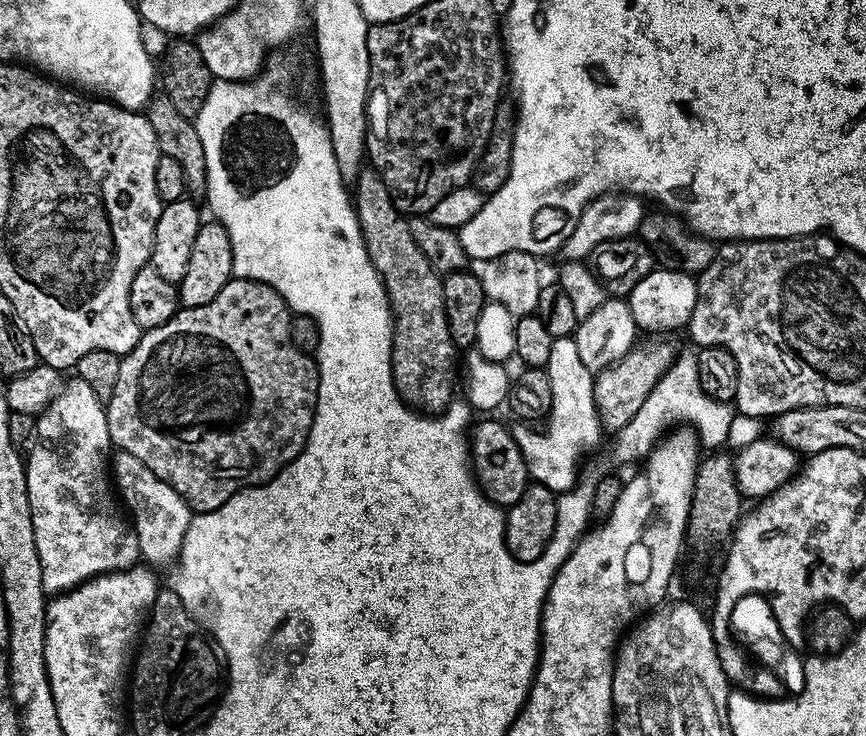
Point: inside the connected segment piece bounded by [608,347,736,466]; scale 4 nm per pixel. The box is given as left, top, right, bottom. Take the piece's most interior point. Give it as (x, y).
(680, 398)

